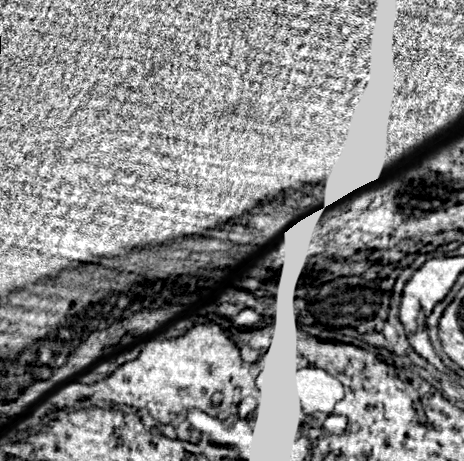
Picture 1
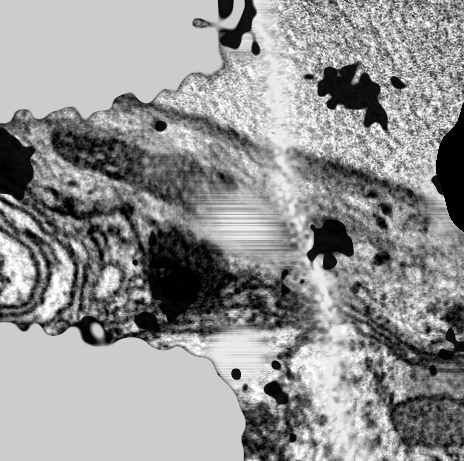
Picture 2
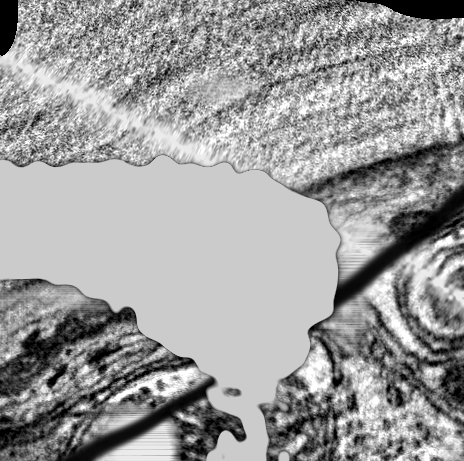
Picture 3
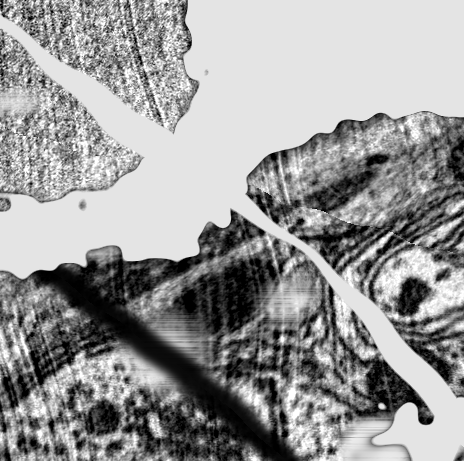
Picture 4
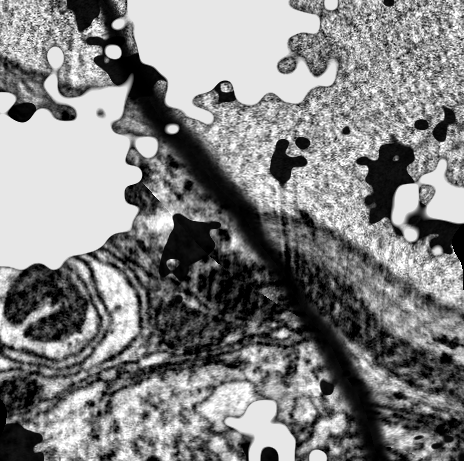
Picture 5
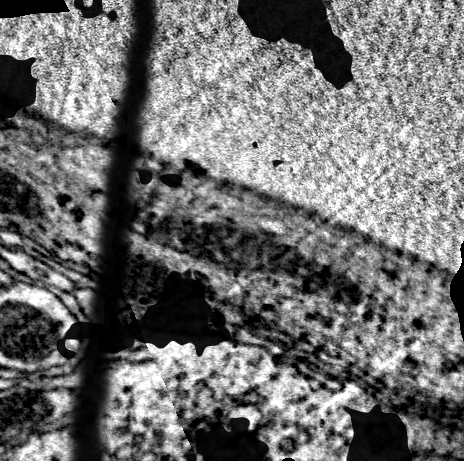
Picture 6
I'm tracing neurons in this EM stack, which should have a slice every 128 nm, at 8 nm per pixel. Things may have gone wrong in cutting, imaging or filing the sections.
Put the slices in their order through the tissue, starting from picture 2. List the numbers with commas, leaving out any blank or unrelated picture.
2, 4, 6, 3, 5, 1

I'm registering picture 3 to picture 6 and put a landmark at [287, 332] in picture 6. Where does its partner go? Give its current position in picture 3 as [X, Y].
[132, 360]

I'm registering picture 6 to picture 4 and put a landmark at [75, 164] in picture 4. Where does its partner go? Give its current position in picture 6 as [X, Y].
[281, 134]

